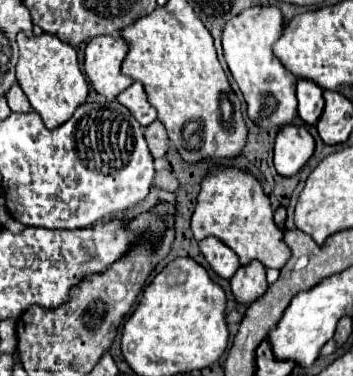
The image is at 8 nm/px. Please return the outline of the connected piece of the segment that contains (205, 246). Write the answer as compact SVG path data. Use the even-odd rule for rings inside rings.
M206 237L204 241L198 243L200 245L200 251L204 253L206 261L210 263L210 267L214 269L214 273L218 273L220 277L224 279L230 279L236 269L240 267L240 259L238 255L226 247L220 239L214 239L214 237Z

